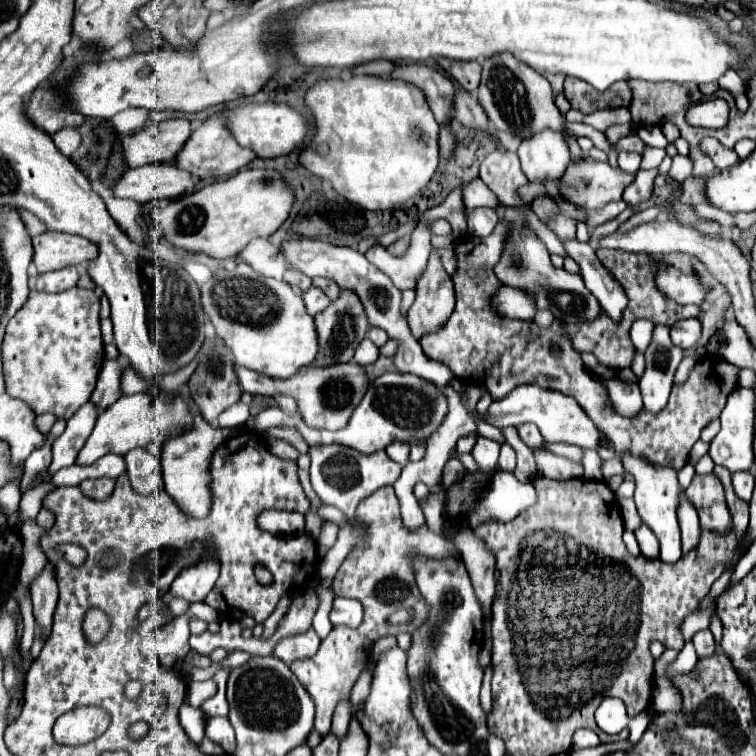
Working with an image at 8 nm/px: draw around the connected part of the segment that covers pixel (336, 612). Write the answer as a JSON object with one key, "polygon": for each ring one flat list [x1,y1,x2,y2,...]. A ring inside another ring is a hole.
{"polygon":[[335,598,333,608,329,612,329,620,333,626,349,626,357,628,363,620,363,606,351,598]]}

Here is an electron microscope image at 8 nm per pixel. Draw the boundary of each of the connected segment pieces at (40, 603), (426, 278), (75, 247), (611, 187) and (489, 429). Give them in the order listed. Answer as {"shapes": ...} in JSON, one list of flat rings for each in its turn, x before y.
{"shapes":[[[47,564,41,576,31,586,31,600,33,600,33,616,37,622,37,628,47,640,51,636,53,628,53,612,57,606,57,582,53,580,53,566]],[[437,254,429,256,429,264,417,280,417,298,407,312,411,334,421,340,425,334,441,330,455,308,451,276,445,272]],[[43,232,31,238,33,264,39,274,81,264,97,256,97,246,81,236,63,232]],[[585,156,583,160,569,164,569,170,561,180,569,184,569,188,561,188,561,194,577,206,599,210,609,202,621,200,625,186,629,186,633,180,635,172,625,172]],[[479,422,479,436,491,438,491,440,495,440,495,442,499,442,499,444,505,444,503,430,499,430,499,428,493,428,493,426,489,426,487,422]]]}

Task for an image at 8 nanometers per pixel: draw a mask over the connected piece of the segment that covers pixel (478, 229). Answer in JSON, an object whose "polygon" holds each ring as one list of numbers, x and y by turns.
{"polygon":[[473,208,469,212,469,232,477,236,489,236,497,224,493,208]]}

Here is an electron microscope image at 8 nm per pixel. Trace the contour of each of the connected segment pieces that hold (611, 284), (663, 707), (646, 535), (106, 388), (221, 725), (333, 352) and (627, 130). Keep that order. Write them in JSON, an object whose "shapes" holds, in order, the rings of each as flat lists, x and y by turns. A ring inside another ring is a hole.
{"shapes":[[[577,238,573,240,563,240,565,252,579,264,581,268,581,278,589,292,599,300,603,312,611,320,621,320,623,310,627,308,627,296,621,284,605,270,605,266,599,262,595,250,589,246,589,242,579,242]],[[657,678,651,694,651,710,667,712,677,710,681,706,679,690,669,682,669,678]],[[641,524,641,528,635,532,635,536,637,536,637,542,639,542,645,558,659,558,659,544,657,544,655,534,649,530,649,526]],[[105,360,103,370,97,380,97,388,89,400,91,404,95,404,95,408,99,412,107,410,111,404,115,404,115,400,119,400,123,396,123,390,121,390,123,370,125,370,125,366,119,360]],[[207,718,205,736,209,736,219,746,223,746,225,752,235,750,235,732,227,718]],[[343,290,337,300,333,300,323,312,319,312,315,316,315,326,317,326,317,334,319,334,319,354,313,364,319,364,319,366,351,362,355,348,359,346,359,342,365,338,365,334,369,330,365,308,363,308,359,296,351,290]],[[623,124,623,126,611,126,611,128,605,132,605,136,607,136,607,140,617,142,621,136,627,136,627,134,631,134,631,132,633,132,633,126,631,126,631,124]]]}

